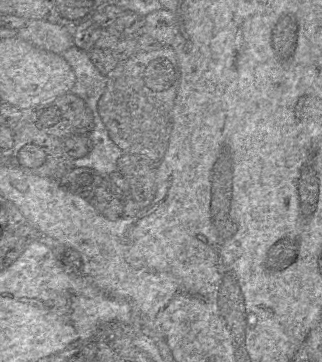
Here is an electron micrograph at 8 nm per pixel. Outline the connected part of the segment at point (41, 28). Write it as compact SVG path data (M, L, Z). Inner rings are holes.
M32 19L17 31L17 36L32 45L56 53L62 54L73 43L73 36L65 26L42 19Z

